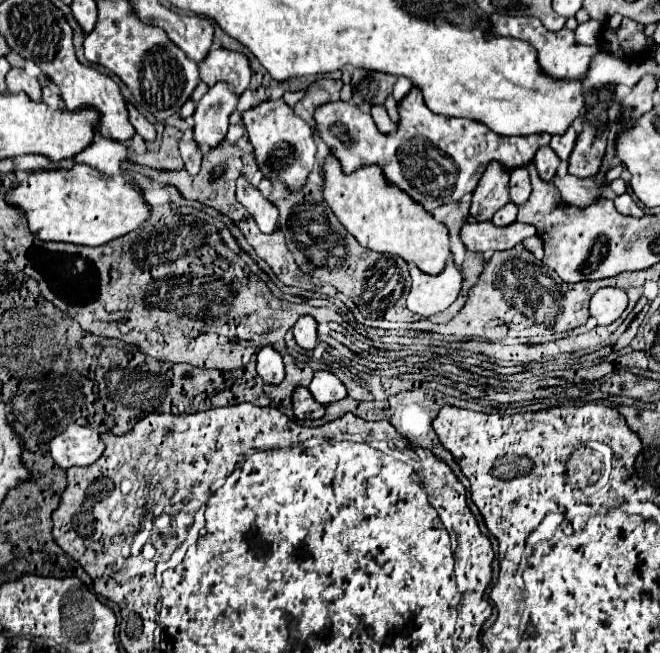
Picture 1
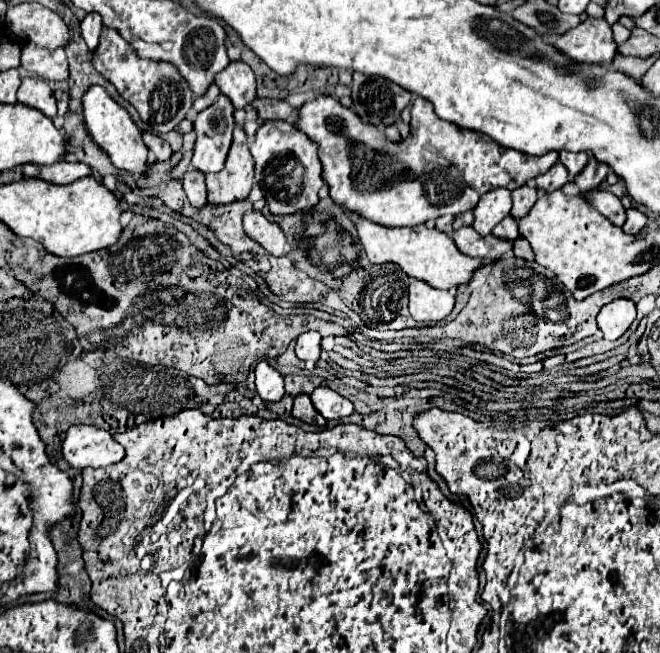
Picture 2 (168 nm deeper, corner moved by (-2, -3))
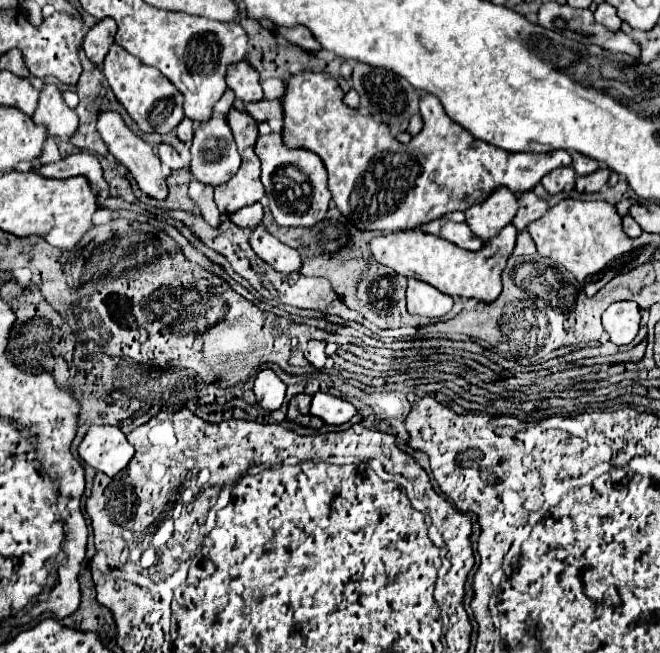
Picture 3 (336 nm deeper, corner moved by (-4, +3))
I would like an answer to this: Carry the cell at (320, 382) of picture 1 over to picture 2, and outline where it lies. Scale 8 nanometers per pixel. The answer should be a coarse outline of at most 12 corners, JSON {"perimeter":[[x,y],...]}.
{"perimeter":[[324,387],[310,395],[318,413],[328,421],[352,415],[352,403]]}

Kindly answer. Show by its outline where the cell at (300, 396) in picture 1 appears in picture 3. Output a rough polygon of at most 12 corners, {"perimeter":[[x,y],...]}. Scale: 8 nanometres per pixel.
{"perimeter":[[292,397],[286,419],[320,429],[324,421],[310,413],[312,397]]}

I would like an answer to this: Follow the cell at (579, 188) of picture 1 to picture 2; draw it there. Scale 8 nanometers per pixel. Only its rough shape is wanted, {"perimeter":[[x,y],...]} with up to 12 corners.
{"perimeter":[[598,189],[586,197],[594,209],[622,227],[626,209],[616,195]]}

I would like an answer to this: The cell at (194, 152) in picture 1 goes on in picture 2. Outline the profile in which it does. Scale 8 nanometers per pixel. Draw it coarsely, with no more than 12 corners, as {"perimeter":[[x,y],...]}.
{"perimeter":[[196,169],[184,173],[182,183],[192,207],[206,201],[204,175]]}

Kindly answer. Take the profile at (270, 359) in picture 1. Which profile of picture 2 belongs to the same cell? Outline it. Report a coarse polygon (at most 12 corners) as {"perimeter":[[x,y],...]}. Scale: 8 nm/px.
{"perimeter":[[266,361],[256,371],[256,391],[266,403],[284,395],[282,375]]}

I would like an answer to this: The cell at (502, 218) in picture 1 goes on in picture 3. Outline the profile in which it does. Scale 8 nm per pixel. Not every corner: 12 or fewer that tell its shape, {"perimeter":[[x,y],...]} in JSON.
{"perimeter":[[422,227],[370,241],[378,263],[456,297],[494,301],[516,243],[480,251]]}

